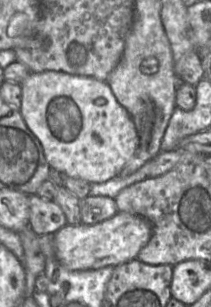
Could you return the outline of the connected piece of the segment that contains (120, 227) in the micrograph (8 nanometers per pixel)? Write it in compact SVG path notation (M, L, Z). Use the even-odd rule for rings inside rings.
M117 212L108 220L94 225L68 225L54 234L56 257L72 271L98 270L107 266L127 263L137 256L152 236L150 222L139 215Z

